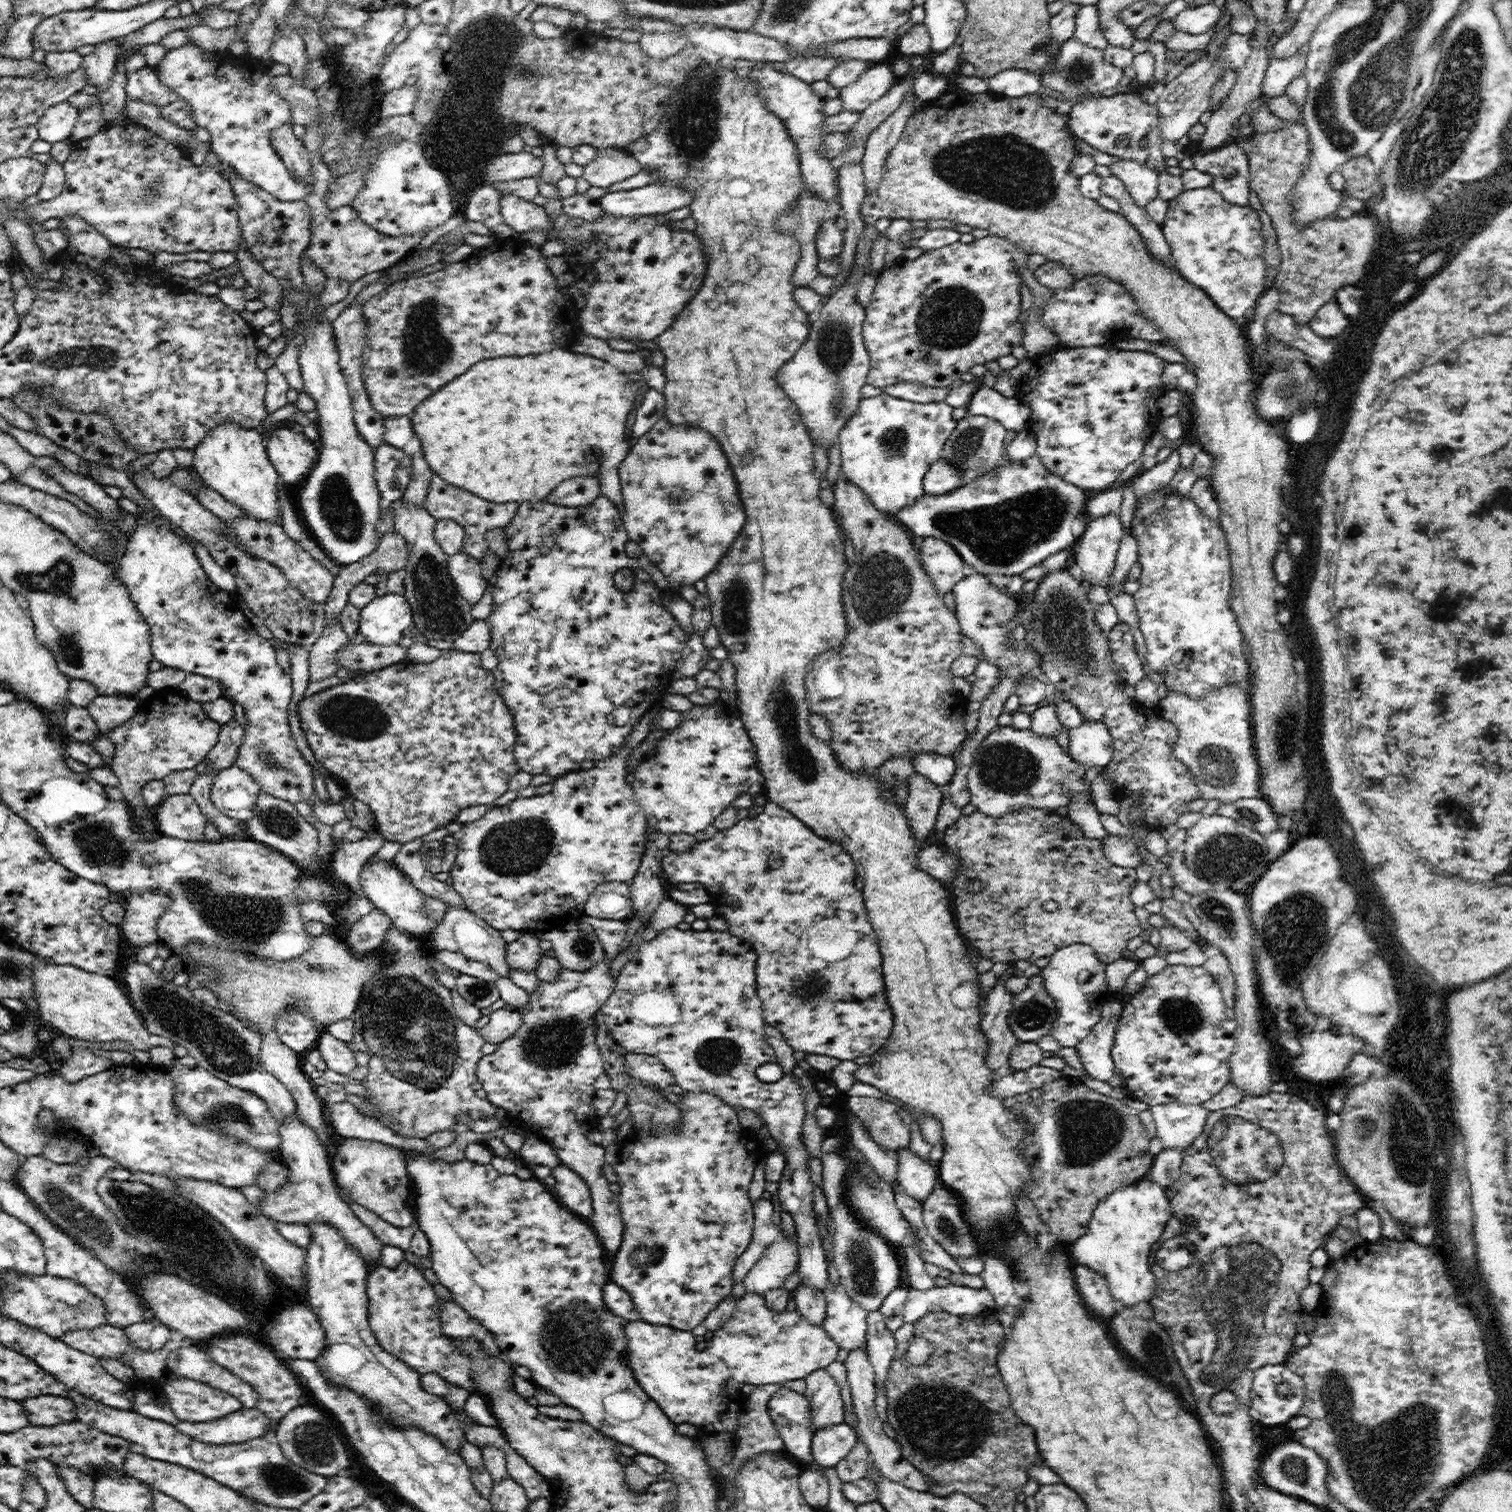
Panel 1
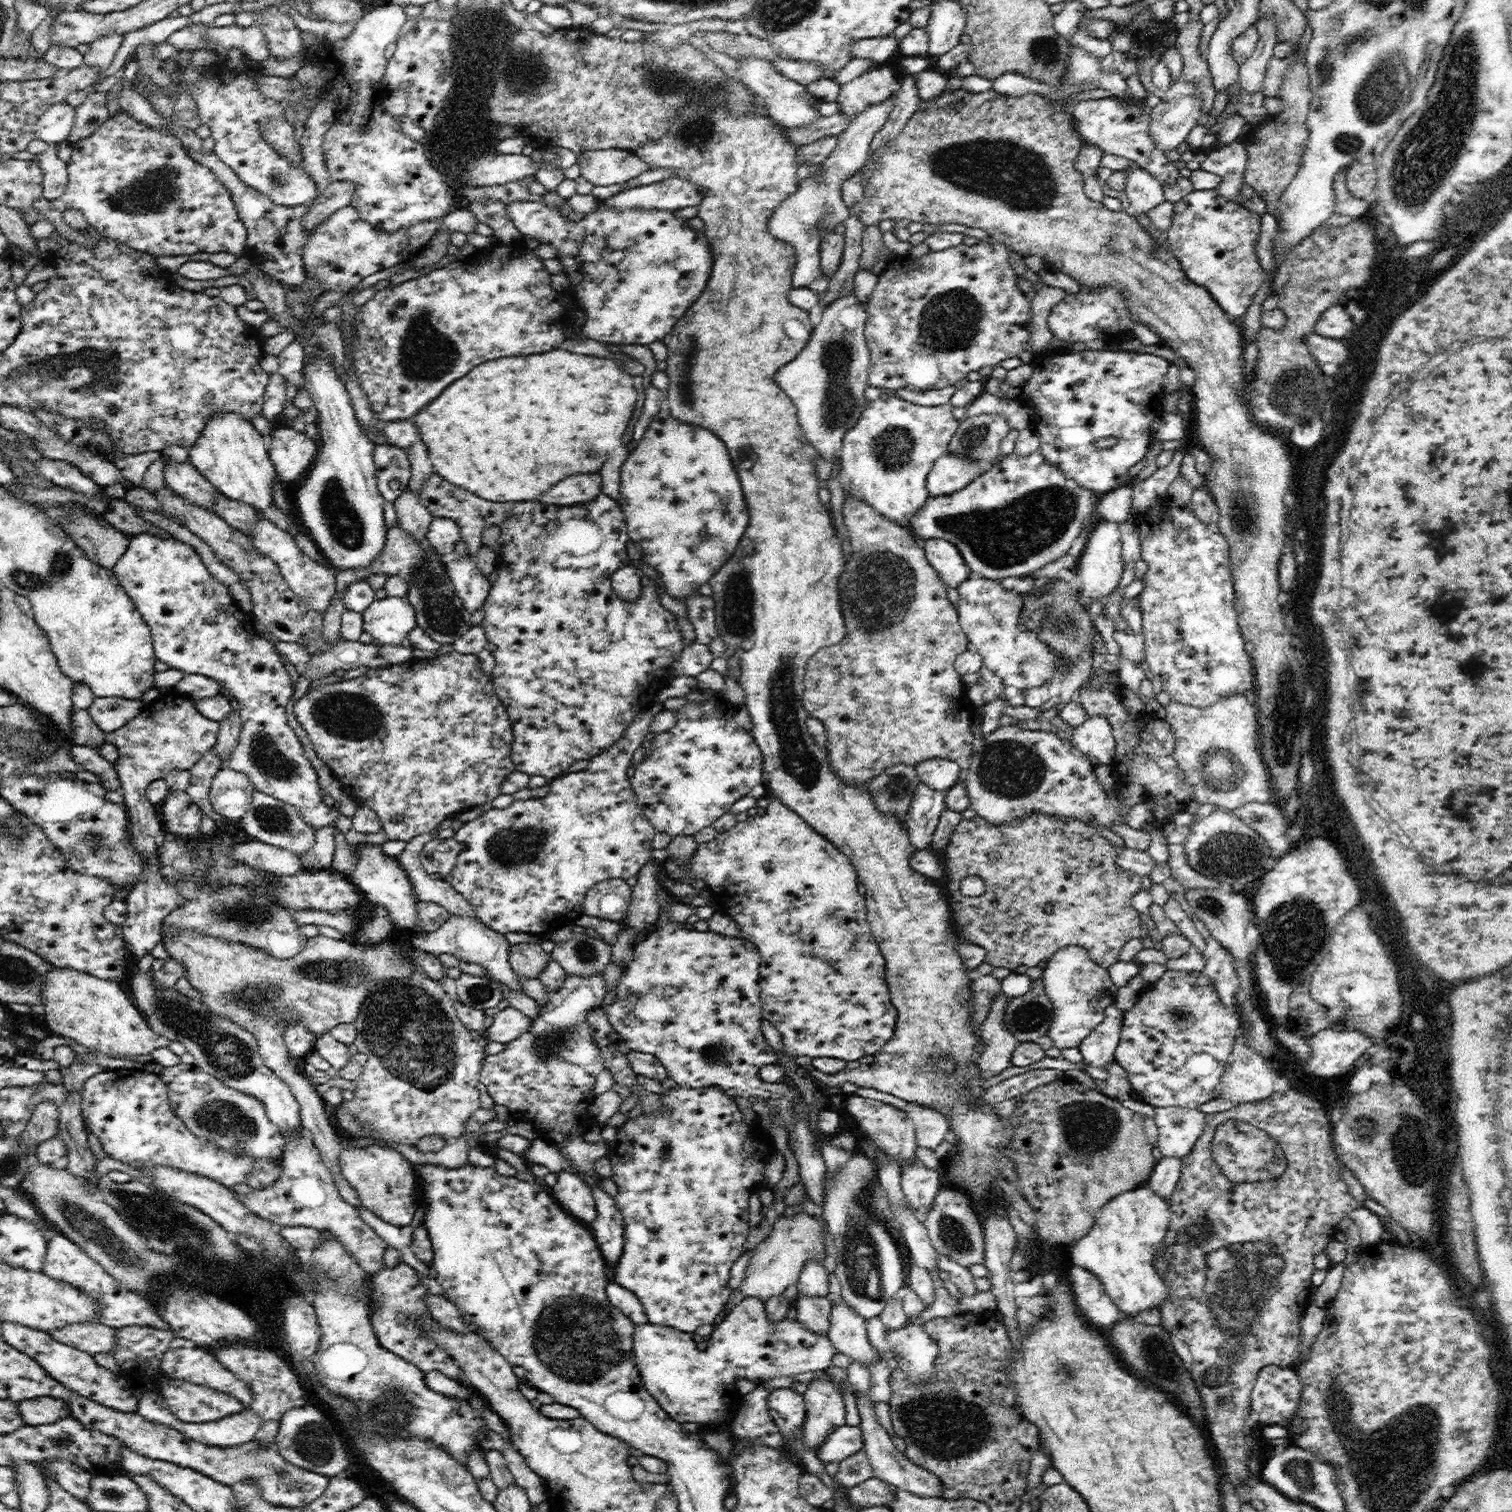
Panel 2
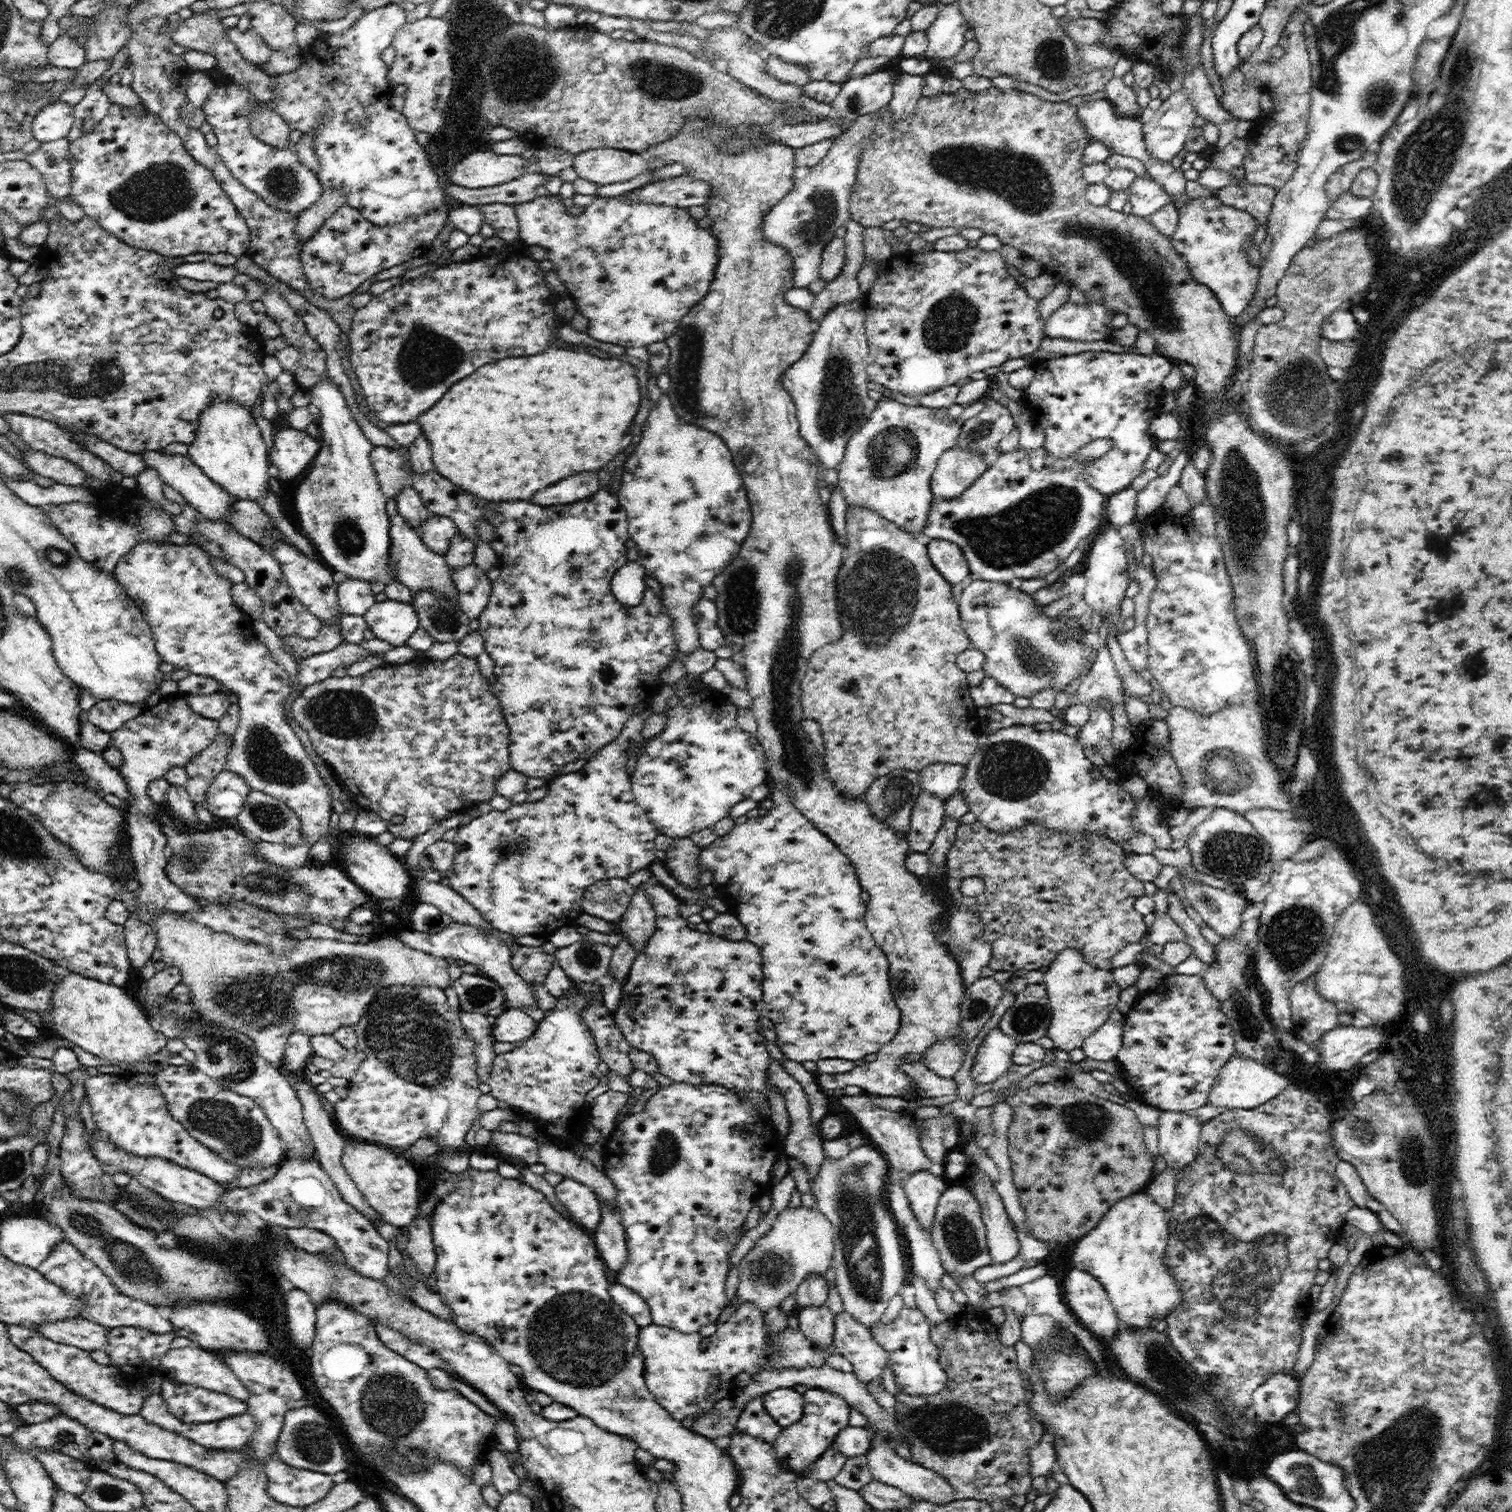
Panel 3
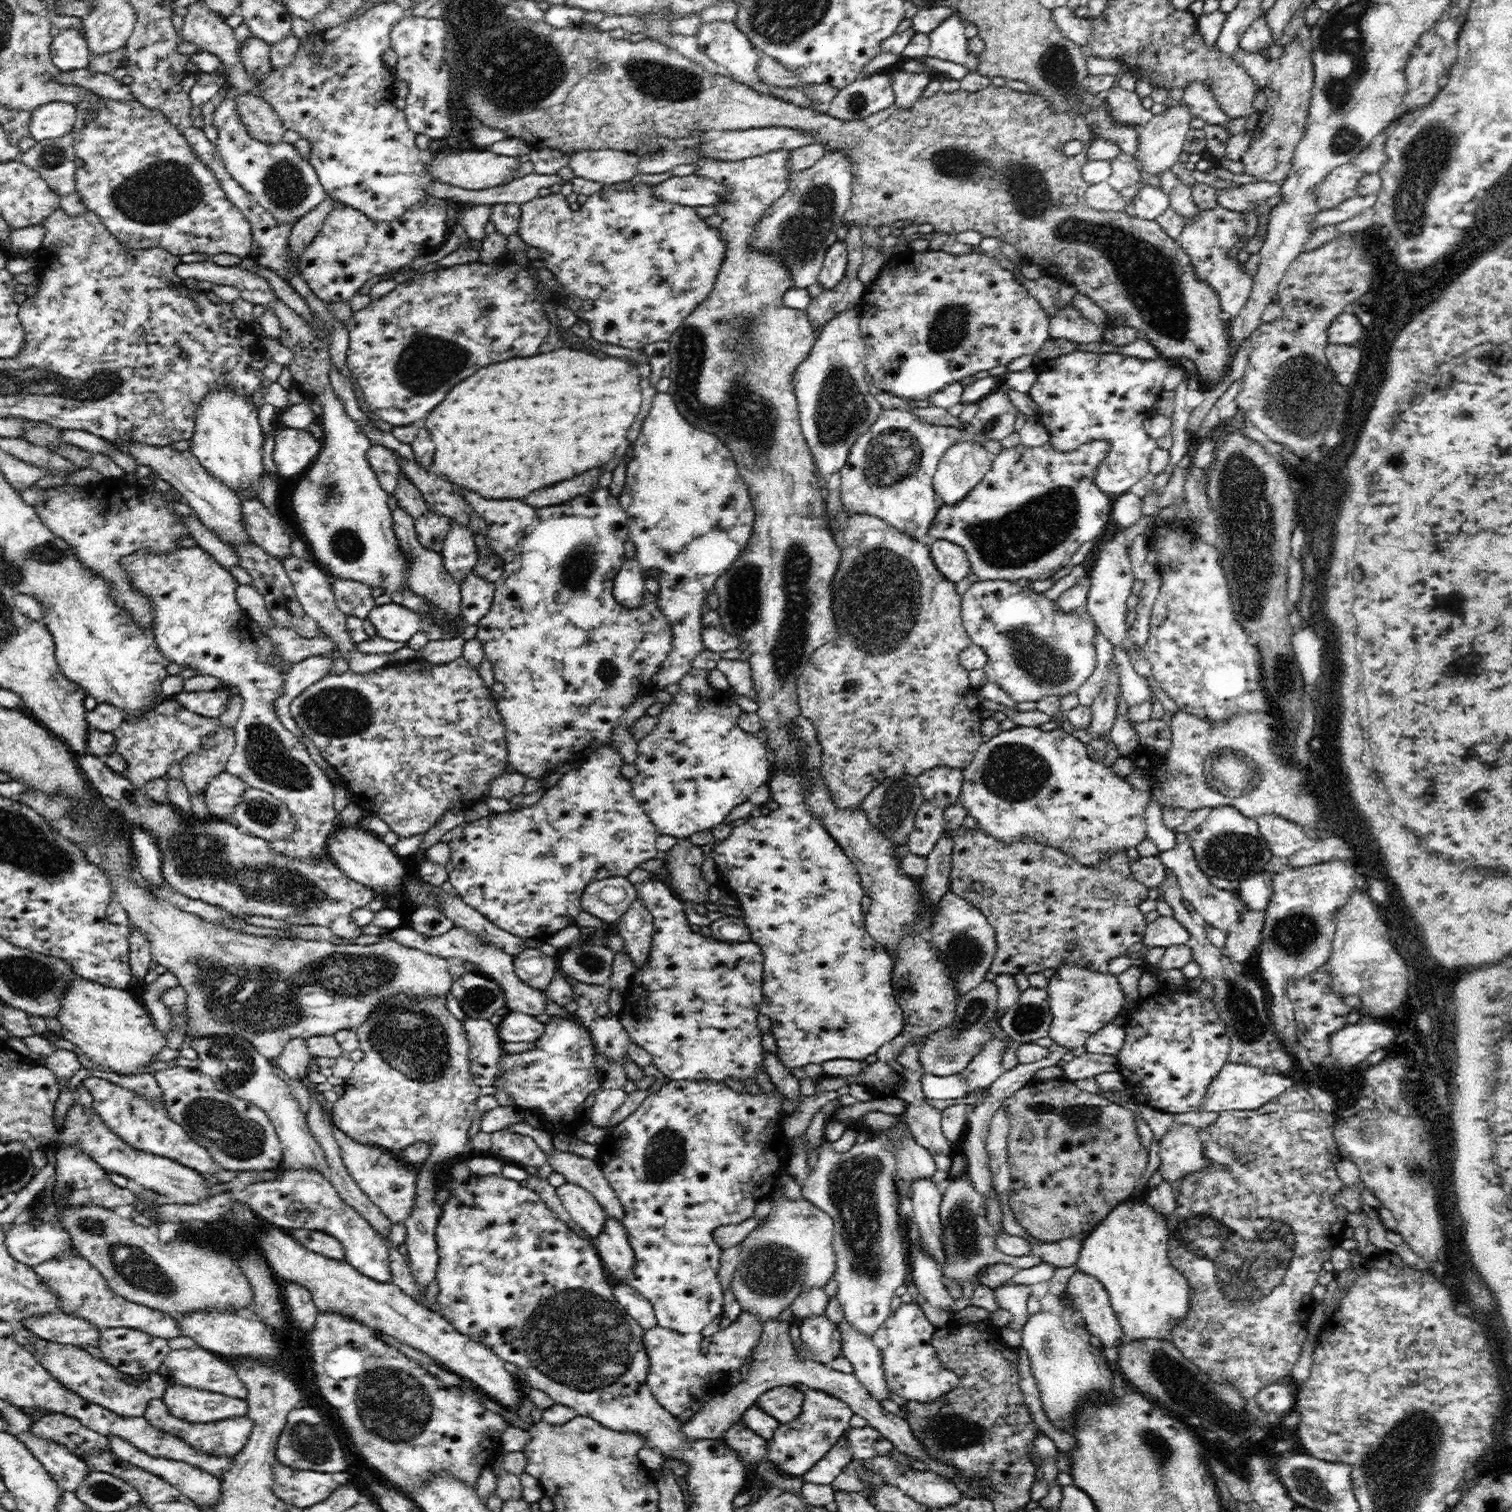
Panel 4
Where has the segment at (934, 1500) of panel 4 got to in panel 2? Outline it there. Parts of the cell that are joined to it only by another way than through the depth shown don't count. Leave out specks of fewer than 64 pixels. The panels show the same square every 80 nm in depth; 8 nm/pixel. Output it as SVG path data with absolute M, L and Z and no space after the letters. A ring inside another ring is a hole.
M854 1361L846 1371L847 1378L851 1379L851 1383L855 1386L855 1389L859 1390L859 1394L863 1395L857 1404L859 1414L861 1415L861 1423L859 1425L864 1433L865 1445L863 1449L868 1457L870 1467L872 1467L874 1477L910 1494L919 1495L922 1498L944 1499L946 1485L942 1482L942 1479L937 1474L922 1468L922 1465L913 1463L905 1453L898 1451L892 1441L892 1437L888 1435L886 1429L873 1416L873 1410L870 1410L869 1405L871 1399L868 1397L868 1380L870 1375L868 1374L868 1369Z

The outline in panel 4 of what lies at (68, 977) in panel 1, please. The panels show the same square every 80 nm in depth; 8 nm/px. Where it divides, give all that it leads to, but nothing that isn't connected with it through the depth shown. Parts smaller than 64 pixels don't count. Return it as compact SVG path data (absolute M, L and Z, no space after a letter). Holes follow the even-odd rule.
M76 976L71 993L63 1000L63 1010L59 1012L61 1036L73 1042L85 1054L94 1066L104 1066L106 1070L122 1076L148 1074L152 1062L158 1061L162 1048L167 1044L165 1034L160 1032L153 1022L148 1009L138 995L129 989L116 990L106 988L94 981Z

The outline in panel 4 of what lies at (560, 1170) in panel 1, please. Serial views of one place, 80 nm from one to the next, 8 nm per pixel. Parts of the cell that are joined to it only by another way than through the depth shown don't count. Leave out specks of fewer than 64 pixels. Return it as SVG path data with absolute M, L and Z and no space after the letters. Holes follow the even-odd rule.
M568 1183L556 1187L555 1191L572 1220L591 1239L598 1239L604 1232L609 1218L594 1196L584 1188Z

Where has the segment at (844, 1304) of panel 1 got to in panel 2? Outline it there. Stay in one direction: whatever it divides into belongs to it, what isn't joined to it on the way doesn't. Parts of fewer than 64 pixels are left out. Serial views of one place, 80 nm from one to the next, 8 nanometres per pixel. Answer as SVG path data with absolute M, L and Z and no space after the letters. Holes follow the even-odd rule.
M843 1303L833 1308L831 1321L828 1338L835 1352L848 1356L852 1363L860 1363L868 1369L868 1374L877 1362L893 1357L892 1351L880 1350L872 1345L864 1317L848 1309Z

